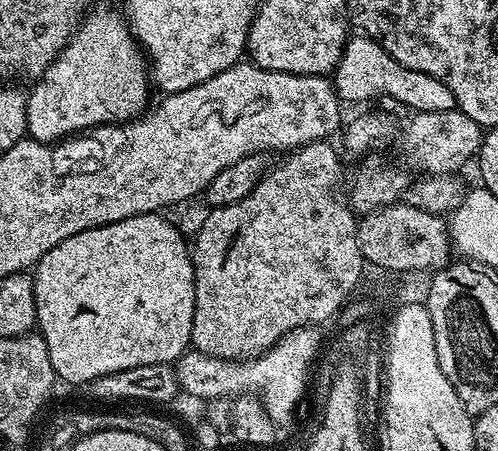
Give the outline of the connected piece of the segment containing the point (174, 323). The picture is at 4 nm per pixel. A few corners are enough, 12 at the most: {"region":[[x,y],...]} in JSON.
{"region":[[163,213],[34,267],[57,379],[172,364],[194,268]]}

